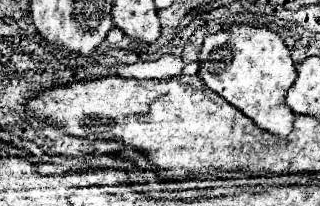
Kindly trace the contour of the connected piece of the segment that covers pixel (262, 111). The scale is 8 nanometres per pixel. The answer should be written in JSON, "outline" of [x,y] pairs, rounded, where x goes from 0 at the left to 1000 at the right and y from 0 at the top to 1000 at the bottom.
{"outline":[[[775,117],[719,126],[713,146],[656,165],[638,194],[619,301],[619,369],[656,437],[731,505],[819,631],[863,660],[906,650],[919,553],[888,505],[888,466],[925,388],[925,330],[906,282],[906,243],[863,155]]]}

